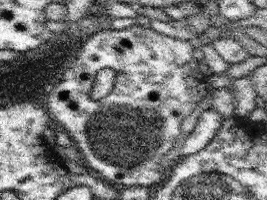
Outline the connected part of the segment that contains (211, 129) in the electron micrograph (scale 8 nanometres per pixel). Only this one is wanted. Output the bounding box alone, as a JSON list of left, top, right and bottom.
[177,109,223,161]

